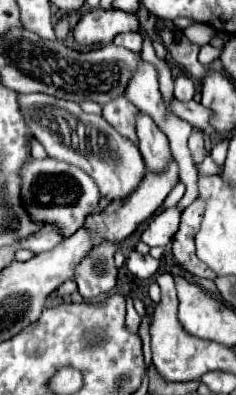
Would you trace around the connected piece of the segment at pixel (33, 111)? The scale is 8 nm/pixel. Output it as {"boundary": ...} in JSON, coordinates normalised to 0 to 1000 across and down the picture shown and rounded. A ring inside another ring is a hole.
{"boundary":[[[161,233],[76,238],[76,263],[110,319],[136,329],[136,344],[161,349],[161,359],[195,375],[195,390],[364,430],[364,441],[381,441],[415,466],[432,496],[449,496],[458,506],[525,501],[602,456],[619,420],[593,380],[551,354],[500,344],[500,334],[466,314],[449,314],[432,294],[364,289],[314,258]]]}

